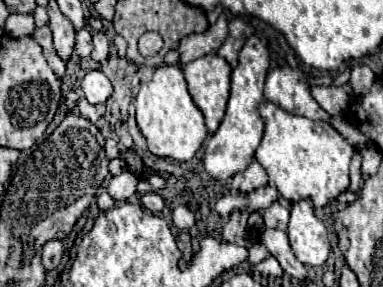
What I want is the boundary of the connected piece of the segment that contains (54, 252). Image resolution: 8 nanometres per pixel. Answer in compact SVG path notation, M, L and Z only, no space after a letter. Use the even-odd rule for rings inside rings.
M58 239L48 241L48 243L44 245L44 249L42 249L42 263L44 263L44 269L46 269L46 271L56 269L58 263L60 263L60 259L62 259L62 255L64 255L62 243L60 243Z

